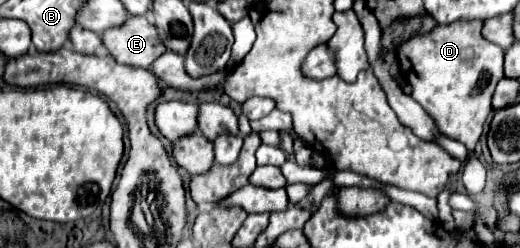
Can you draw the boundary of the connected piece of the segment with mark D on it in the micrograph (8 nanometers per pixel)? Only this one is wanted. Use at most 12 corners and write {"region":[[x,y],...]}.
{"region":[[478,19],[436,25],[398,49],[410,97],[472,155],[504,77]]}

